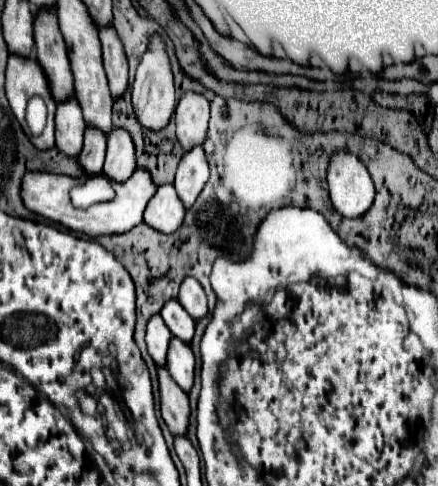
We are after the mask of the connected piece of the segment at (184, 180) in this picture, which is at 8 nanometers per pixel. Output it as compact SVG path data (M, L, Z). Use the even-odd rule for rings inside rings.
M195 145L195 149L183 153L175 175L177 195L187 209L195 203L207 179L209 179L209 165L207 165L205 151L201 145Z

